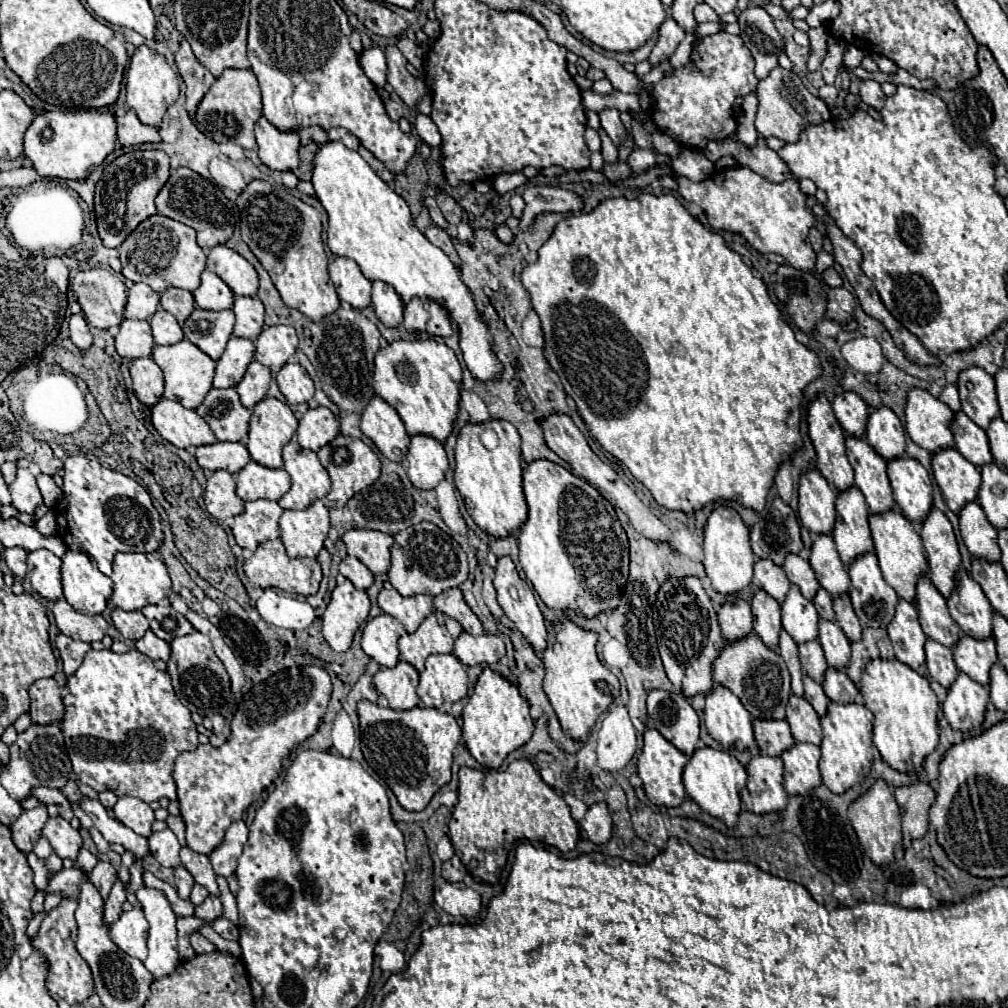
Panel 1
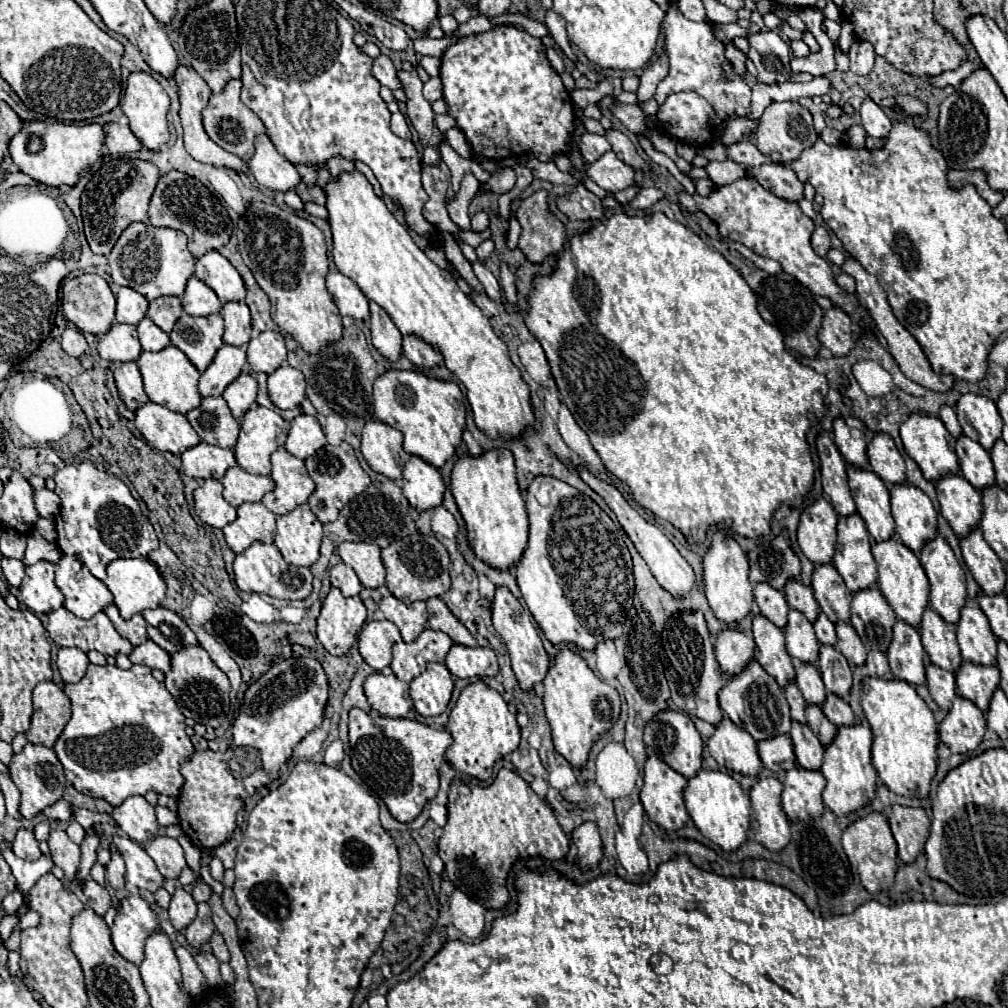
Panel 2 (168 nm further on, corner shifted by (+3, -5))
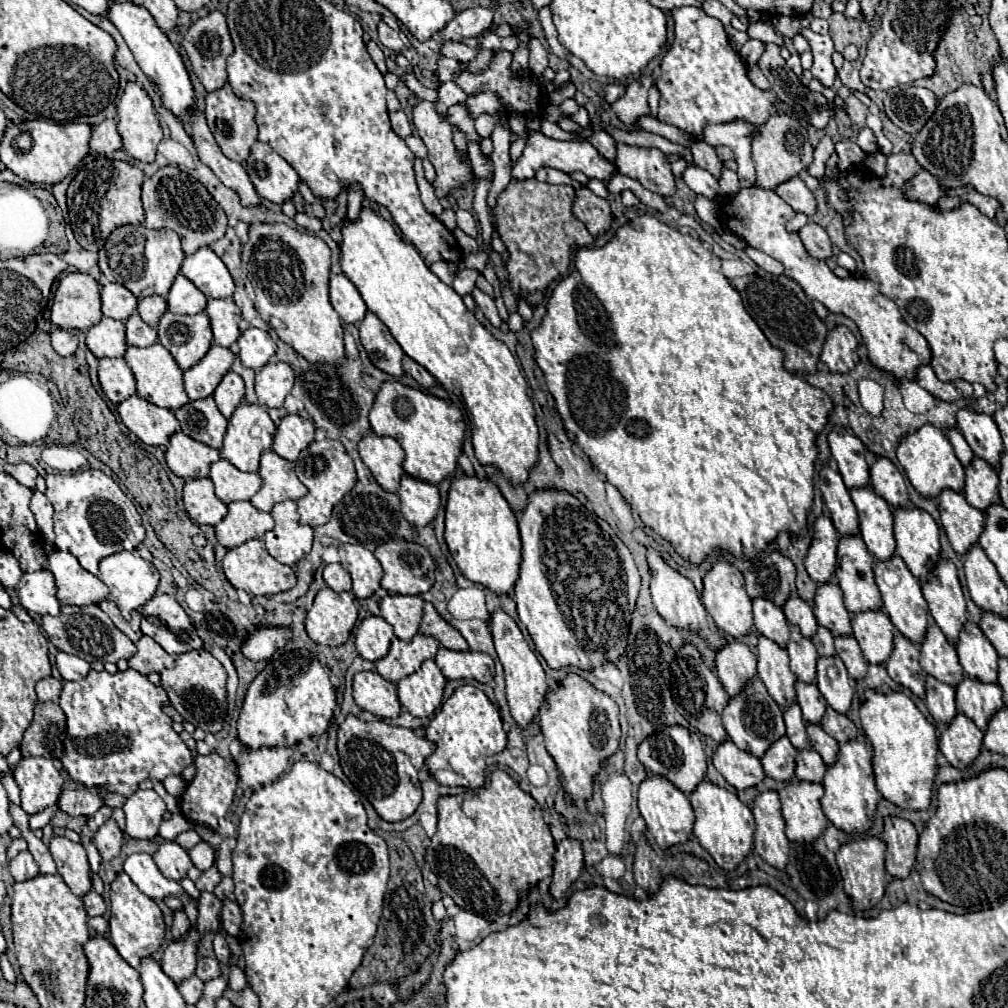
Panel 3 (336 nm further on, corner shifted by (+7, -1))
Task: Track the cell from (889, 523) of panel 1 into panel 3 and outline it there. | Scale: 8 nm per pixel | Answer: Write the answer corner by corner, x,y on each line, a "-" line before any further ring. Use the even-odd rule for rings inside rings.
893,554
889,560
875,560
873,566
875,572
875,580
877,586
881,590
881,598
883,598
883,610
887,612
887,616
891,618
893,626
907,636
911,642
923,642
923,634
927,630
927,602
921,594
921,582
911,574
911,570
905,566
903,558

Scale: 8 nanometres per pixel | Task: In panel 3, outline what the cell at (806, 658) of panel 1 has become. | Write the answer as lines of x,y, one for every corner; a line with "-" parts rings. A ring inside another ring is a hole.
801,680
795,684
797,690
797,702
803,710
803,718
807,722
819,724
819,720
823,718
823,712
827,708
827,702
823,700
817,684
803,684

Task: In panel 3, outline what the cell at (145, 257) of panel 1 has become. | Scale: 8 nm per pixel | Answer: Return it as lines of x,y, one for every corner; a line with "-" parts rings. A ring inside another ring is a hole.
127,224
119,226
105,240
99,250
99,268
107,276
109,282
117,282
131,290
139,300
151,294
167,296
175,276
181,270
185,254
181,250
181,238
177,232
169,228
149,230
143,224

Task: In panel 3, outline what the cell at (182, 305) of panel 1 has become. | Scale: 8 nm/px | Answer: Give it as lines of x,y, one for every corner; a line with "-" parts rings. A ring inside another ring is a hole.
147,296
147,298
139,300
137,312
149,326
155,328
159,318
167,312
167,300
163,296

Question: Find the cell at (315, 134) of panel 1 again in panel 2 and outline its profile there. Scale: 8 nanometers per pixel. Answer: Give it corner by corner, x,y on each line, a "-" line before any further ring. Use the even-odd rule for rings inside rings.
296,165
296,169
301,177
301,180
307,184
307,186
313,186
317,182
318,173
315,166

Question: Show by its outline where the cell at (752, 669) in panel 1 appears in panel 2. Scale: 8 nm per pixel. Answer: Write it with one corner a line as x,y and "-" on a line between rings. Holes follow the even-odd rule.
757,660
749,662
749,666
739,674
729,678
727,686
719,690
719,704
721,710
739,726
745,726
745,730
757,740
769,740
781,734
787,734
791,730
791,716
789,716
789,704
783,696
783,690
767,672
761,668

